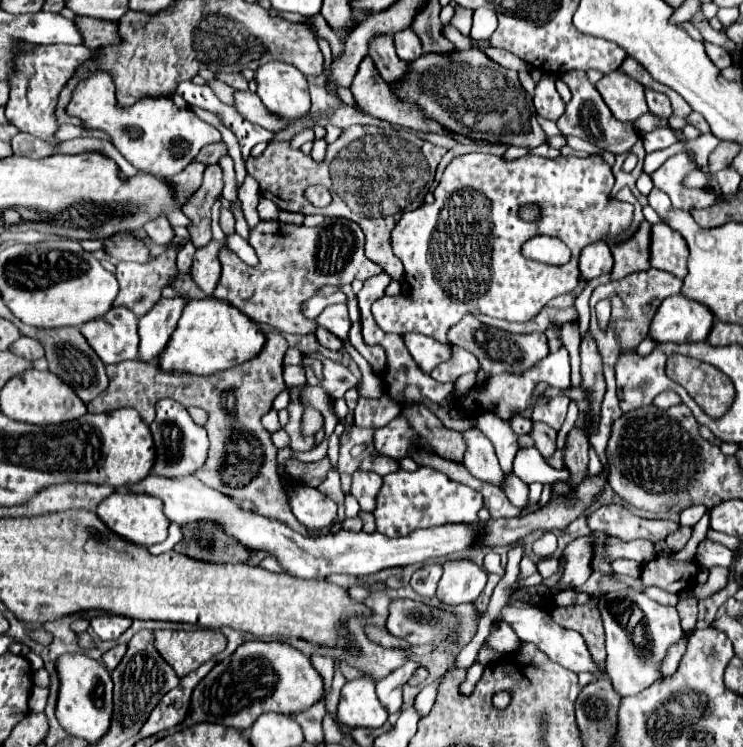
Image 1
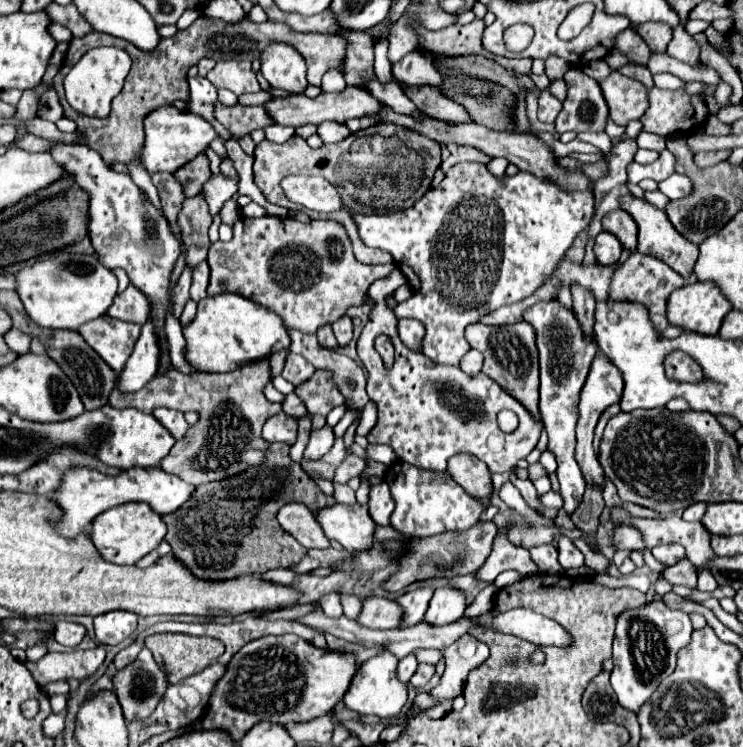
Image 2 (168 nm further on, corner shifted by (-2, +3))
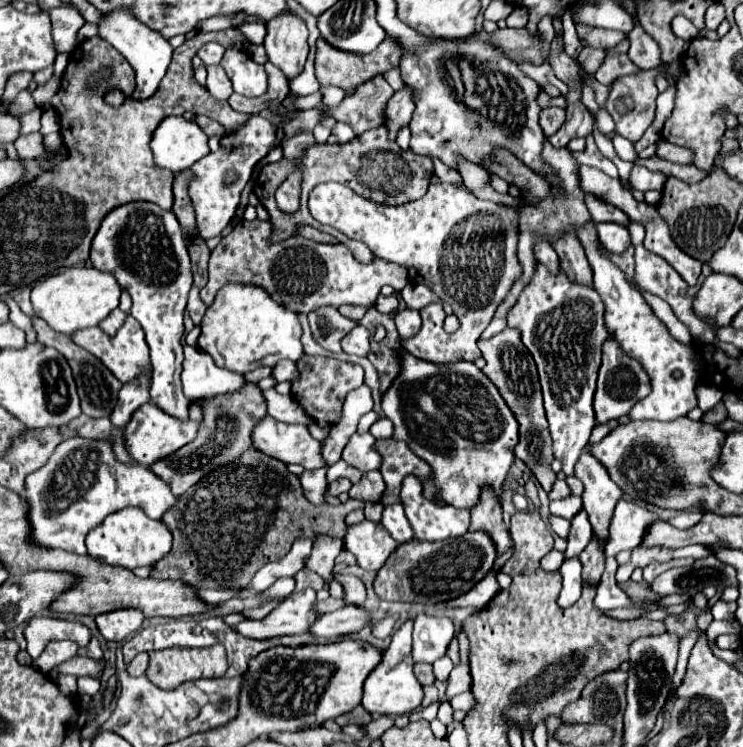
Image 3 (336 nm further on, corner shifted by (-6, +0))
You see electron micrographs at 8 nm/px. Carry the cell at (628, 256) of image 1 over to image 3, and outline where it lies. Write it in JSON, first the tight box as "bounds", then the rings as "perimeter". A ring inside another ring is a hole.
{"bounds":[585,195,629,225],"perimeter":[[[585,195],[585,205],[587,205],[591,217],[595,219],[595,223],[613,221],[613,223],[629,225],[629,217],[627,217],[621,209],[617,209],[615,205],[605,203],[603,199],[599,199],[599,197],[595,197],[595,195]]]}

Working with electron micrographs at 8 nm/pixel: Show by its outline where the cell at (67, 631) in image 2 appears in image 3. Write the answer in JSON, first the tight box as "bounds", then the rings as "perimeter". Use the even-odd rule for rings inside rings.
{"bounds":[33,641,77,673],"perimeter":[[[55,641],[55,643],[49,643],[43,651],[43,655],[33,661],[33,665],[37,665],[39,671],[43,673],[49,673],[53,667],[57,667],[59,663],[65,663],[67,659],[75,657],[77,655],[77,649],[75,643],[69,643],[69,641]]]}

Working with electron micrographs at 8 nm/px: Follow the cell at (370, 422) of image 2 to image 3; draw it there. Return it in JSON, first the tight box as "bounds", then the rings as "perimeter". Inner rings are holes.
{"bounds":[371,417,393,439],"perimeter":[[[381,417],[377,423],[371,425],[371,435],[373,435],[375,439],[387,439],[387,437],[391,437],[391,435],[393,435],[393,425],[391,425],[391,421],[389,421],[387,417]]]}

